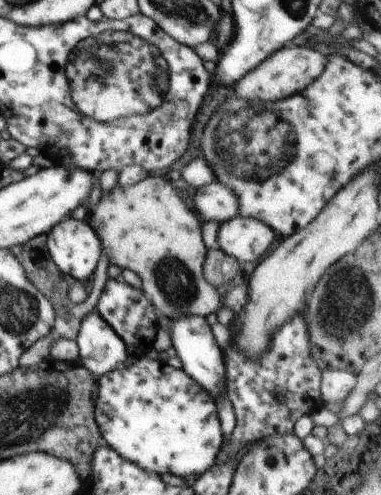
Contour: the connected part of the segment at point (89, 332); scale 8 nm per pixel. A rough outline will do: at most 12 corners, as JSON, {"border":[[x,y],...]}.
{"border":[[96,310],[82,318],[78,363],[97,379],[131,360]]}

